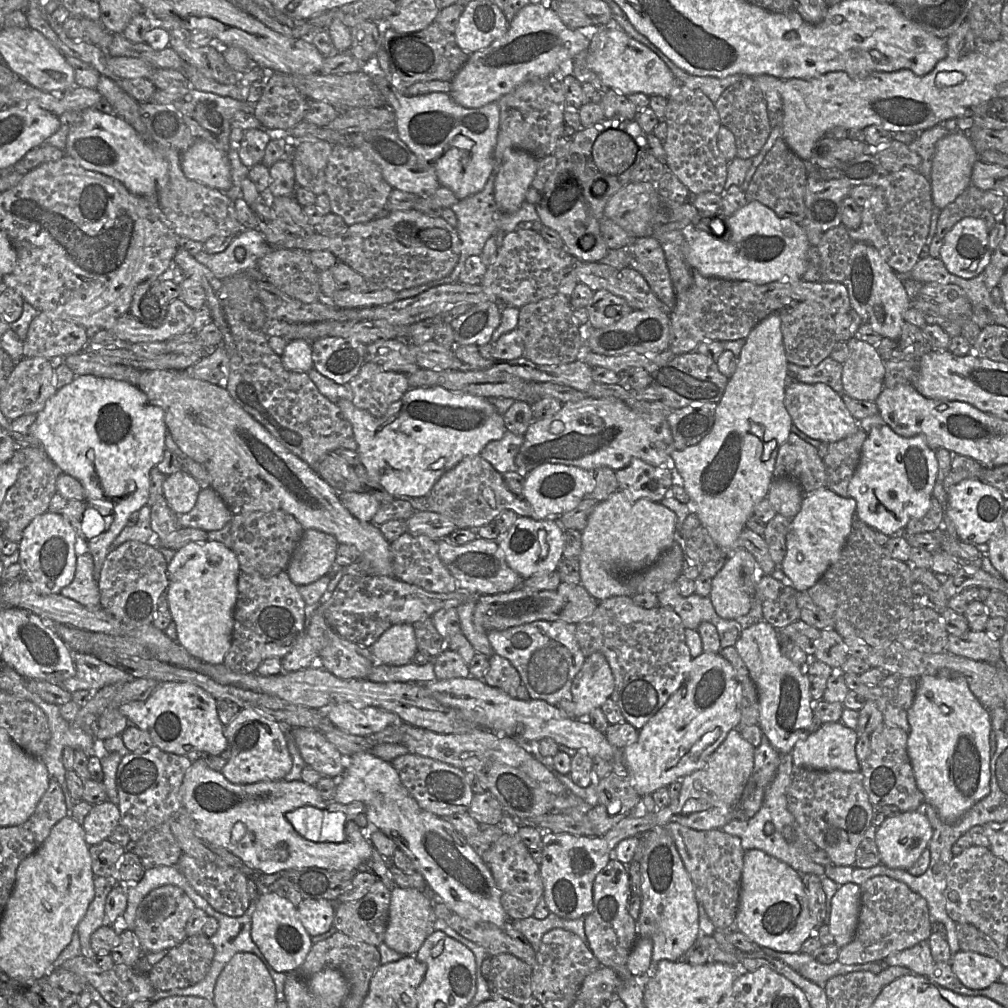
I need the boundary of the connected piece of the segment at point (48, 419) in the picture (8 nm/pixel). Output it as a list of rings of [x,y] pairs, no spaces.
[[[80,375],[76,376],[73,382],[57,390],[55,394],[46,402],[46,405],[42,411],[36,414],[36,420],[31,425],[28,434],[35,437],[42,444],[42,449],[47,456],[53,461],[58,469],[81,482],[85,491],[85,500],[89,505],[93,506],[101,513],[104,511],[114,511],[114,522],[110,529],[101,536],[93,537],[87,541],[88,553],[92,556],[94,562],[95,578],[99,579],[99,574],[103,565],[103,562],[107,554],[111,551],[111,544],[119,536],[125,526],[128,525],[128,521],[132,513],[139,511],[145,506],[149,499],[149,486],[150,486],[150,472],[156,465],[162,460],[165,450],[165,436],[166,425],[164,420],[164,411],[162,408],[153,405],[149,402],[147,396],[141,389],[126,381],[115,380],[110,378],[102,378],[94,375]]]

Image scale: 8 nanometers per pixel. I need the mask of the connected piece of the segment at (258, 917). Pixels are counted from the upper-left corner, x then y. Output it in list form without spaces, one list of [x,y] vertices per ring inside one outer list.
[[[269,891],[255,901],[251,918],[251,938],[270,966],[277,972],[298,973],[313,945],[312,936],[304,928],[297,908],[287,899]]]

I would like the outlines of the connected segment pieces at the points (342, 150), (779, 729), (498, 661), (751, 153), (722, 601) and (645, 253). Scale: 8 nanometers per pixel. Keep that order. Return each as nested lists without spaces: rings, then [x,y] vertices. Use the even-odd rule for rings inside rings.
[[[332,144],[325,170],[325,192],[331,213],[340,216],[346,225],[366,223],[384,211],[392,187],[384,180],[379,167],[357,147],[349,144]]]
[[[763,620],[743,625],[734,647],[747,666],[749,676],[758,691],[758,725],[781,755],[790,754],[794,745],[811,733],[810,726],[814,716],[813,699],[804,668],[794,664],[781,652],[778,630]]]
[[[494,654],[489,657],[490,667],[483,681],[491,687],[501,689],[512,698],[516,698],[517,690],[522,685],[521,677],[511,662]]]
[[[741,77],[736,83],[727,87],[717,102],[716,110],[721,124],[726,126],[734,135],[737,157],[752,159],[766,143],[771,125],[767,112],[766,99],[753,77]]]
[[[744,548],[734,550],[712,579],[709,599],[716,613],[723,619],[746,616],[761,576],[763,573],[751,553]]]
[[[639,237],[629,244],[633,256],[629,266],[639,272],[655,295],[671,310],[676,302],[663,249],[654,237]]]

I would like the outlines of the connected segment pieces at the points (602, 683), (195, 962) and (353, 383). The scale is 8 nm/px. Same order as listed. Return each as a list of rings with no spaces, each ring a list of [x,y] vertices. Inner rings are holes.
[[[600,652],[587,656],[571,686],[575,718],[584,719],[592,710],[601,708],[611,698],[614,687],[614,676],[606,657]]]
[[[202,933],[187,936],[151,967],[148,977],[157,991],[193,986],[208,973],[214,954],[213,945]]]
[[[365,361],[358,374],[347,384],[352,391],[353,404],[375,417],[382,417],[388,407],[399,400],[410,388],[407,375],[401,372],[384,370],[378,364]]]

